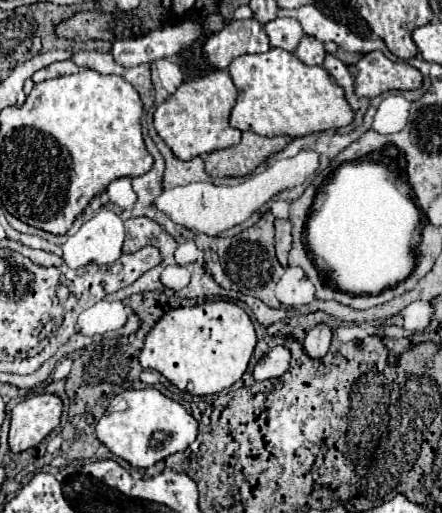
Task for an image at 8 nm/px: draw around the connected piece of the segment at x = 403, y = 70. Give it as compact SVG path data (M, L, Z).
M372 51L356 63L356 95L376 97L386 91L412 91L422 87L422 73L404 63L392 61L382 51Z

